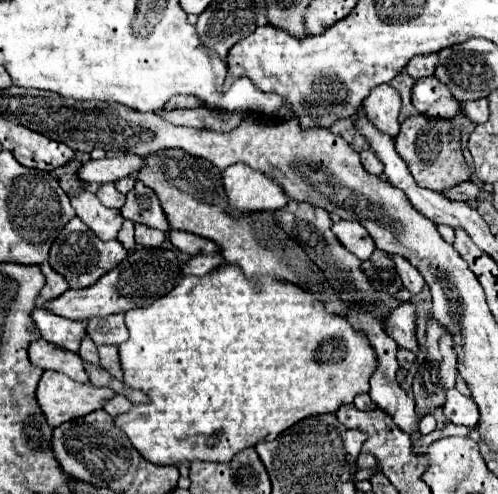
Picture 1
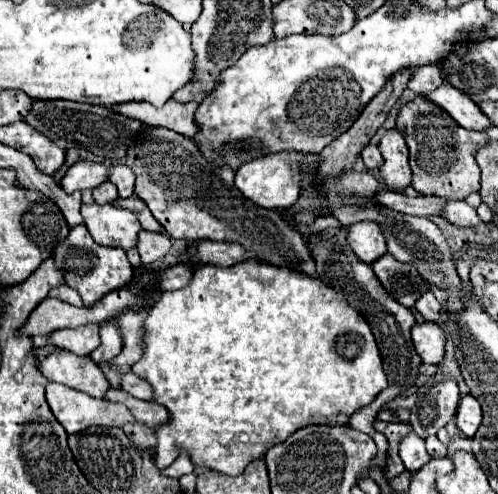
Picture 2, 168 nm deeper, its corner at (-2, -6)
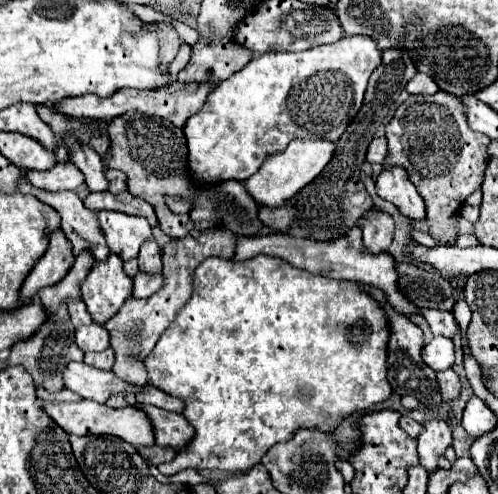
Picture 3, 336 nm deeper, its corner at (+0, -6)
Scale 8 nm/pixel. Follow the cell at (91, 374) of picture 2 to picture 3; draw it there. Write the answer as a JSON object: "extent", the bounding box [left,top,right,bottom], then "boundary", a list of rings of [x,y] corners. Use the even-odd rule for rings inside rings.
{"extent":[62,362,138,404],"boundary":[[[68,362],[62,370],[64,388],[80,394],[82,398],[104,404],[116,392],[138,392],[138,386],[130,386],[122,382],[118,376],[106,370],[98,370],[84,362]]]}

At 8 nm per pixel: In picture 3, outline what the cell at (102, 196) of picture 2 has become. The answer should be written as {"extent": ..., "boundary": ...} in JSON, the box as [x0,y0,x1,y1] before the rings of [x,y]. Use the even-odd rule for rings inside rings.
{"extent":[70,144,108,192],"boundary":[[[72,144],[72,158],[70,158],[86,176],[86,186],[90,188],[90,192],[106,192],[108,184],[104,178],[104,164],[102,158],[88,146],[80,146],[80,144]]]}

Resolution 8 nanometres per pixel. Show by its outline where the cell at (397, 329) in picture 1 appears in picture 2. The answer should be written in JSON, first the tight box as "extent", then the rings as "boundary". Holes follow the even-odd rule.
{"extent":[412,324,446,364],"boundary":[[[416,324],[412,328],[412,342],[424,364],[440,364],[444,360],[446,334],[438,324]]]}

